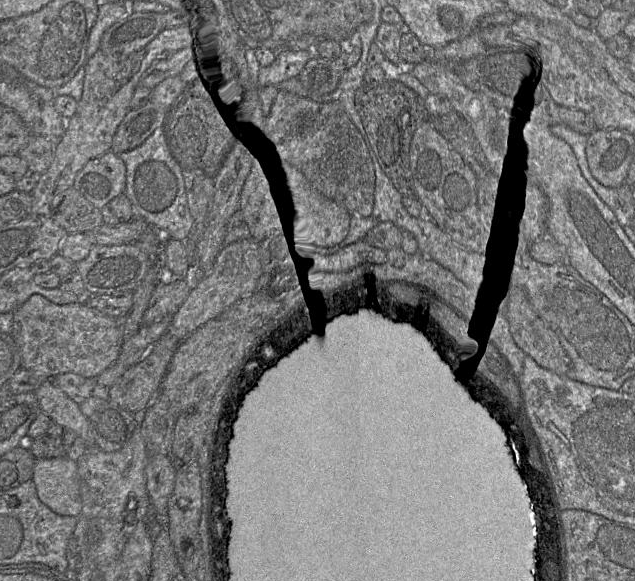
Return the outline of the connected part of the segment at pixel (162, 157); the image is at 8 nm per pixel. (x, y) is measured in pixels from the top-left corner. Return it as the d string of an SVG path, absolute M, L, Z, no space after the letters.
M163 127L157 128L140 146L118 155L126 166L124 194L132 203L134 217L142 218L166 238L188 240L193 234L194 219L188 206L183 171L168 149Z

